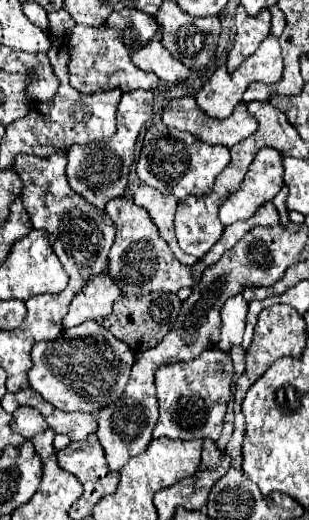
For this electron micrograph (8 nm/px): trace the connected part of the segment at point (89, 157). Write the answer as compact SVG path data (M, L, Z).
M129 91L123 93L121 103L117 107L117 131L109 141L89 143L89 145L73 145L67 153L67 179L69 187L85 197L97 209L105 209L105 203L113 197L123 195L127 187L127 175L131 171L131 163L135 159L135 141L139 131L153 115L153 93L151 91Z

